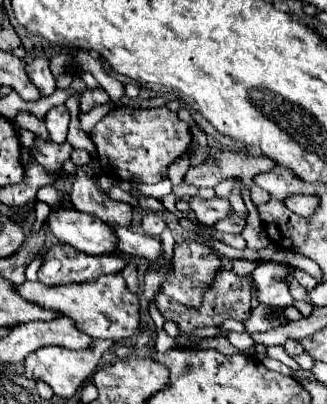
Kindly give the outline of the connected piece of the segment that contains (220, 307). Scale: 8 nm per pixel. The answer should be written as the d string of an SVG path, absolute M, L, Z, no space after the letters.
M224 269L224 271L218 271L216 275L216 283L210 287L210 291L204 293L204 299L202 299L202 305L200 307L184 307L184 305L178 305L178 301L170 299L170 297L164 297L164 293L158 293L156 299L154 299L158 311L162 313L162 317L166 321L174 321L180 329L180 335L188 335L196 329L202 329L202 327L218 327L222 325L226 319L236 319L236 321L246 321L250 317L250 285L244 277L238 277L234 271L230 269Z

